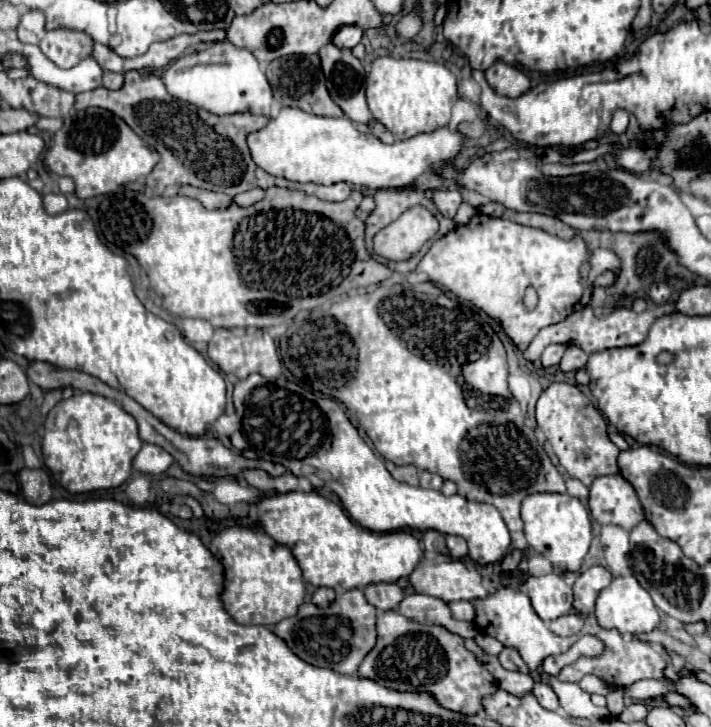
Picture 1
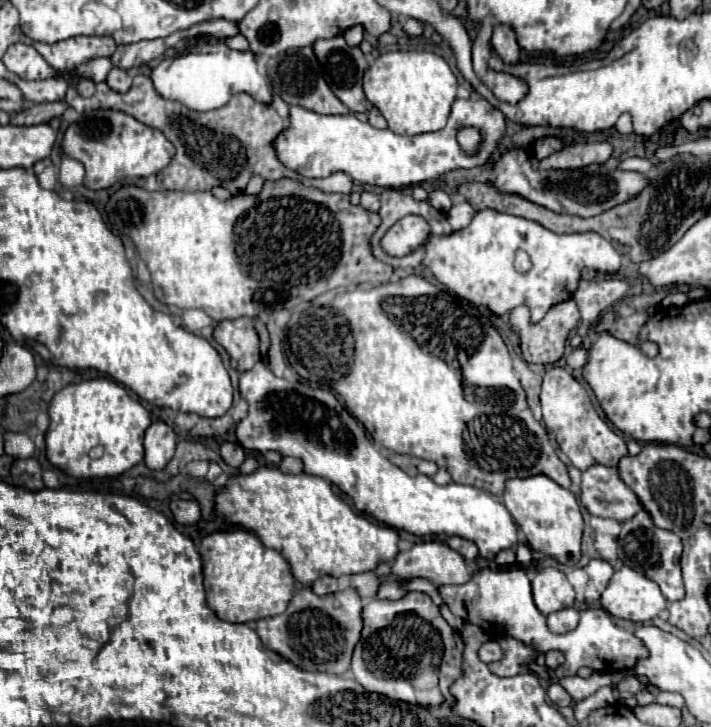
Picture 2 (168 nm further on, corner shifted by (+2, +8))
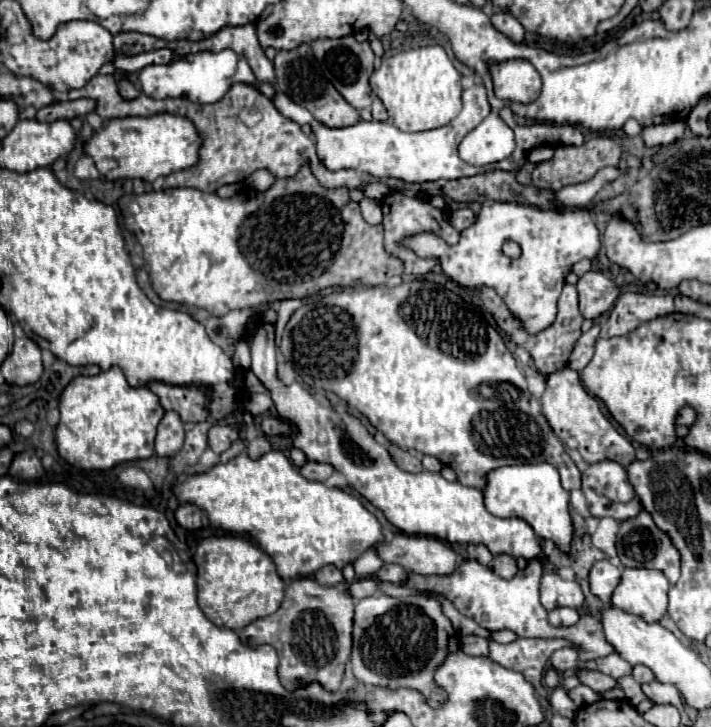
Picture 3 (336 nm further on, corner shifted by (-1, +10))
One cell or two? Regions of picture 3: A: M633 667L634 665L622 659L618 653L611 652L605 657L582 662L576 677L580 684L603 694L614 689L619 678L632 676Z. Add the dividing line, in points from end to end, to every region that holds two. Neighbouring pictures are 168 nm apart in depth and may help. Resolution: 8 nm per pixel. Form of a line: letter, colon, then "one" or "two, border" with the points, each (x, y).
A: two, border (581, 667), (599, 670), (615, 680)

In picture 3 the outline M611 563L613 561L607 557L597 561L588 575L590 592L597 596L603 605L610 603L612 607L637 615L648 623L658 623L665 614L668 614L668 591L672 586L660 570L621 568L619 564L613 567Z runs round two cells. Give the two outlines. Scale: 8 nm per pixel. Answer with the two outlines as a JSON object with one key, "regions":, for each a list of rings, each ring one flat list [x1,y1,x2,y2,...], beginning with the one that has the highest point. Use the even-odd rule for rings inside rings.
{"regions":[[[607,557,597,561,596,564,593,564,588,575,590,592,597,596,603,602,603,605,610,603,622,576,621,565,616,564,617,567,613,567,611,563,613,561]],[[622,568,621,581,610,604,641,617,645,622,658,623,668,614,668,591,671,587,660,570]]]}

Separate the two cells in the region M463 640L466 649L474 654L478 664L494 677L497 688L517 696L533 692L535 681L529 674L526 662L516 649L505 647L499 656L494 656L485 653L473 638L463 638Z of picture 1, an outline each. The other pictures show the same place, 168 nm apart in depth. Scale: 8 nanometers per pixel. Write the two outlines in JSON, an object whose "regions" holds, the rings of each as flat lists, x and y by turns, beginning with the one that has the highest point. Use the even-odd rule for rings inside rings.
{"regions":[[[463,638,466,649,470,651,478,660,478,664,486,668,494,677,497,688,508,691,512,695,523,696,533,692,535,681,531,674,519,673,517,671,507,671,499,663,499,656,485,653,482,647,478,646,473,638]],[[505,647,503,652,499,654,499,663,507,671,529,674,529,668,526,666,526,662,522,660,520,653,516,649]]]}

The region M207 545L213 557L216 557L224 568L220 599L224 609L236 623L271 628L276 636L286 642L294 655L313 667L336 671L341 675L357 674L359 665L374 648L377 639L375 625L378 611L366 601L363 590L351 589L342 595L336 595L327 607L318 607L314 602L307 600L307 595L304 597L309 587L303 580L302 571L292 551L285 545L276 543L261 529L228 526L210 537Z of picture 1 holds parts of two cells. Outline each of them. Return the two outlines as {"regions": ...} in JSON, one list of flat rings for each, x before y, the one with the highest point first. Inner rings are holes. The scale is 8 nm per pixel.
{"regions":[[[228,526,210,537,207,543,213,557,224,568,224,581,220,599,226,612,240,625,273,628,279,621,293,617,302,603,307,601,308,585,292,551,276,543,261,529]],[[351,589,335,599,327,607,318,607,307,600,300,605,293,617,279,621,271,630,286,642,294,655,313,667,321,667,341,675,357,674,364,657,376,645,377,609,370,605,363,590]]]}

